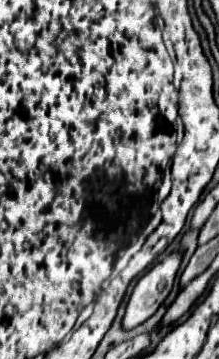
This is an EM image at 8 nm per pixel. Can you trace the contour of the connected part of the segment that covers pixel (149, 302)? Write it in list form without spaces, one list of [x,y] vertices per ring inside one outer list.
[[[172,253],[162,263],[154,265],[148,273],[144,273],[138,279],[138,283],[128,299],[126,313],[122,319],[124,331],[138,327],[140,323],[144,323],[146,319],[150,319],[156,313],[156,309],[162,305],[162,301],[168,297],[168,293],[172,289],[176,271],[180,267],[180,259],[182,259],[180,253]]]

